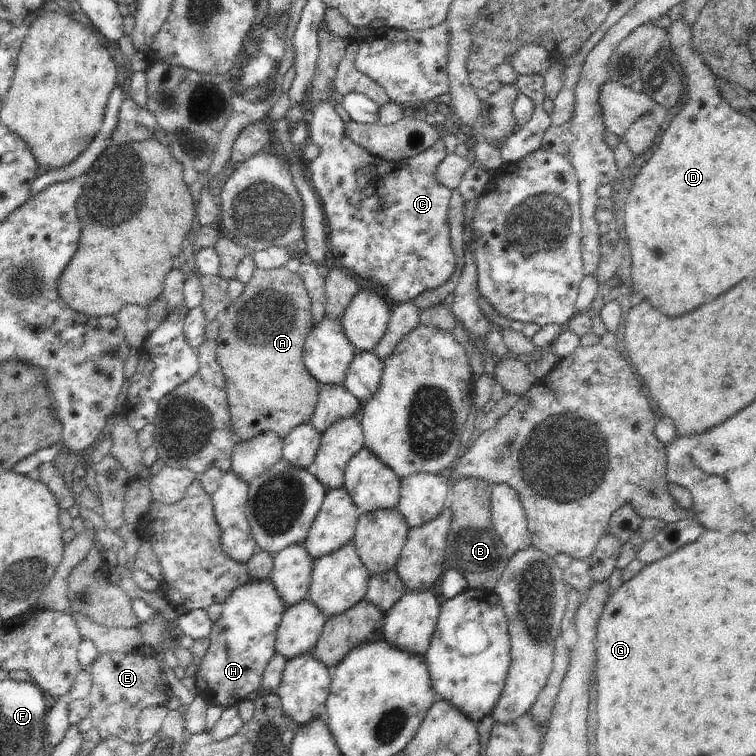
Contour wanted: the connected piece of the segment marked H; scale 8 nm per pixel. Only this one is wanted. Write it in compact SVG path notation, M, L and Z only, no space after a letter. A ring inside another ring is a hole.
M249 580L242 586L236 586L232 590L224 603L222 603L222 614L216 622L212 624L209 635L210 648L202 659L200 669L195 675L197 693L204 698L208 705L217 707L237 706L242 700L245 700L248 694L256 692L261 686L261 680L270 660L276 654L275 644L277 638L277 629L282 621L284 610L287 610L286 602L280 598L276 586L270 580Z

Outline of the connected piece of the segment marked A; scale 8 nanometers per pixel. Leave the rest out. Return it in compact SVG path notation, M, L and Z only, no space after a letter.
M282 265L275 269L258 269L254 271L252 278L245 284L242 294L232 301L225 310L227 317L220 327L220 332L216 337L216 356L218 364L222 367L226 377L226 392L229 411L231 414L232 430L236 442L244 442L256 438L259 434L266 431L272 431L283 441L297 426L304 423L310 423L317 405L317 398L321 390L321 384L306 370L303 361L303 346L308 334L313 329L311 315L311 296L308 294L302 277L295 271L292 265Z

